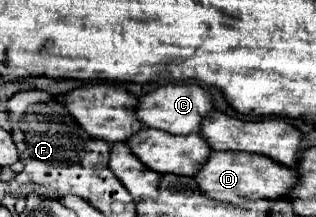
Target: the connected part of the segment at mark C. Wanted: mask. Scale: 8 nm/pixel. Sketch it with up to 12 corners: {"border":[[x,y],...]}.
{"border":[[166,83],[139,98],[149,128],[199,134],[213,96],[195,83]]}

